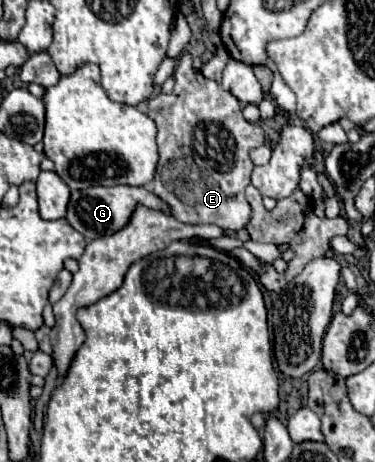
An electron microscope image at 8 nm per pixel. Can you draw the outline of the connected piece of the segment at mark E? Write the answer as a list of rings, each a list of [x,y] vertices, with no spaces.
[[[183,54],[175,68],[175,88],[171,94],[157,94],[147,102],[147,116],[157,124],[159,166],[151,190],[169,206],[171,216],[187,224],[217,224],[223,230],[241,230],[251,218],[251,206],[245,200],[245,188],[251,184],[249,176],[253,162],[249,148],[265,142],[263,128],[243,118],[241,104],[221,84],[207,80],[191,64],[191,54]]]

